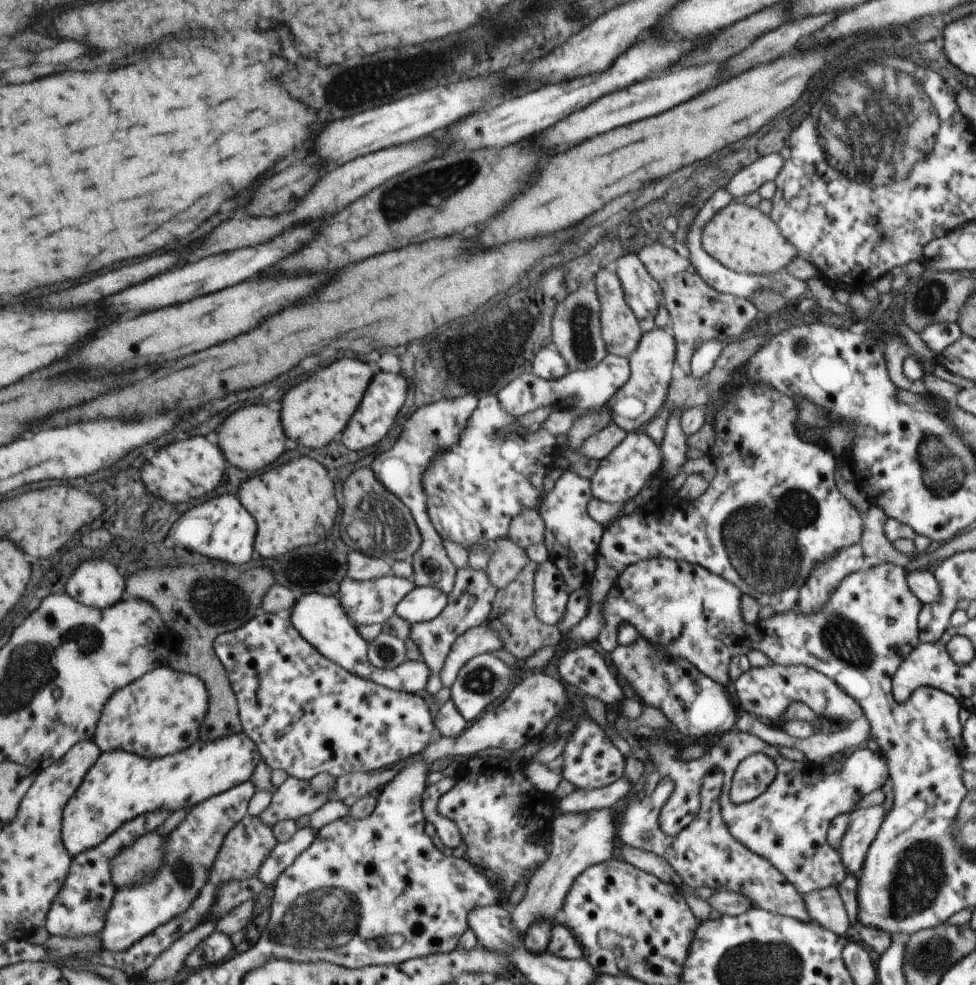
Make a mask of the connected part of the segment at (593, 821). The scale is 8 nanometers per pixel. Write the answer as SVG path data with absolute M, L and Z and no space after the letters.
M605 808L586 814L562 815L548 823L548 858L528 878L523 898L509 908L512 926L522 938L527 928L540 919L551 919L552 924L559 922L564 897L573 885L574 879L588 867L610 859L613 843L617 841L612 815L612 809Z

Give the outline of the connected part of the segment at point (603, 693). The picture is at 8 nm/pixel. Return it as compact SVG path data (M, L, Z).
M589 646L569 648L557 662L559 678L588 697L611 704L623 698L621 688L609 673L599 652Z

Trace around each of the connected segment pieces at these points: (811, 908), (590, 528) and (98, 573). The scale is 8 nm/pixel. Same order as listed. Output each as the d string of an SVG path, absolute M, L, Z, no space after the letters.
M836 886L809 892L803 895L803 903L810 918L809 922L831 930L836 936L847 936L849 920Z
M566 470L544 495L537 510L544 527L542 544L547 552L546 558L559 570L568 593L581 588L595 570L597 544L602 537L601 526L587 512L591 498L591 482Z
M87 560L71 575L65 592L90 608L106 610L127 596L127 580L105 560Z

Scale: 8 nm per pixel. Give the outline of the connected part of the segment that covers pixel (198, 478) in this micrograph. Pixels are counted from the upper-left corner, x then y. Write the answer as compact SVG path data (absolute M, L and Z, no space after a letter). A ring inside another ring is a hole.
M193 436L187 440L175 442L163 448L157 456L153 456L143 468L143 480L153 494L163 496L167 502L179 504L213 492L223 482L225 468L227 468L227 460L221 448L203 436Z

